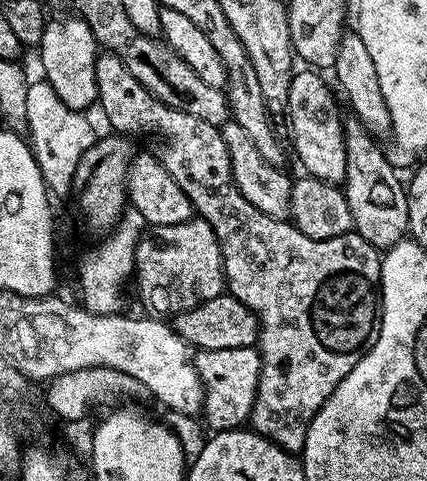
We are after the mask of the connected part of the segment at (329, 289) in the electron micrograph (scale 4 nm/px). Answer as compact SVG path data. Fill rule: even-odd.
M110 50L99 55L95 63L95 69L97 70L97 90L99 91L97 104L98 107L103 107L104 118L115 127L112 129L116 133L156 132L163 139L163 149L158 149L157 152L159 160L165 166L165 170L169 170L173 182L177 182L177 186L181 186L181 190L185 190L185 194L191 199L192 209L198 213L202 220L209 222L209 226L213 226L213 234L217 234L217 242L221 246L221 254L223 255L223 273L227 275L226 291L237 297L245 306L249 306L249 310L253 310L253 314L259 320L257 347L263 365L261 366L261 378L257 386L257 398L251 411L250 427L254 431L260 432L265 438L269 438L277 446L281 446L286 452L292 454L302 453L307 431L317 414L317 410L321 410L321 406L333 394L333 390L337 390L337 386L343 381L345 374L349 374L349 370L353 370L353 366L357 366L357 362L361 362L364 354L375 344L379 326L379 313L381 311L381 289L379 287L379 279L381 278L380 249L374 248L369 242L365 242L365 238L361 238L358 232L354 230L341 234L337 238L314 240L305 234L301 234L301 230L297 230L295 225L286 219L261 214L261 210L257 210L257 206L253 206L253 202L247 201L245 194L241 194L241 190L237 190L233 170L229 162L229 146L225 146L223 133L216 125L205 122L201 118L193 118L193 114L173 110L173 106L165 106L165 102L153 98L153 94L149 94L149 90L145 90L145 86L141 86L141 82L137 82L137 78L133 78L133 74L129 74L129 70L125 70L125 62L121 62L121 58L117 58Z

